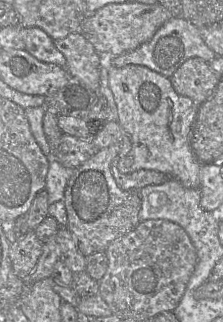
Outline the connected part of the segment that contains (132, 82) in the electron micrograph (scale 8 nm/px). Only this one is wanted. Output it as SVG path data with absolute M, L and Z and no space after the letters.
M108 58L108 85L116 104L116 122L132 142L130 151L118 161L117 168L120 173L130 174L140 169L155 170L177 180L187 188L199 189L201 167L190 146L197 103L176 93L169 78L141 65L114 67L110 64L110 58Z

